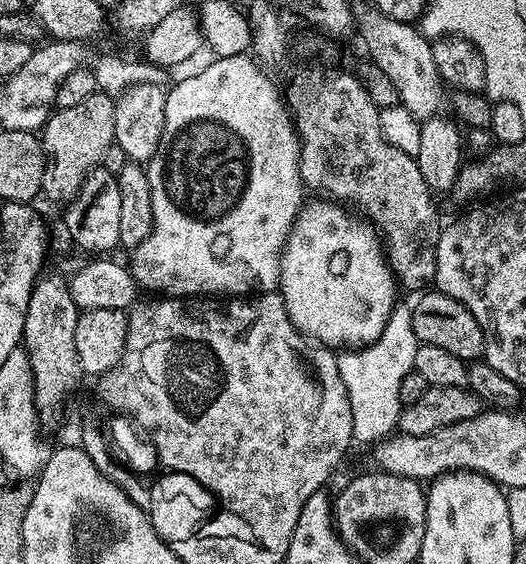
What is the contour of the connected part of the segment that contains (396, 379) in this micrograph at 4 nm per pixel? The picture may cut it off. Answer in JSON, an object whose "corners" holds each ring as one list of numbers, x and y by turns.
{"corners":[[397,304,376,342,341,353,337,357,338,372,345,384,353,417,352,437,357,443,367,438,383,440,397,429,402,409,398,387,402,384,402,376,413,370,417,345,412,327,412,306]]}

